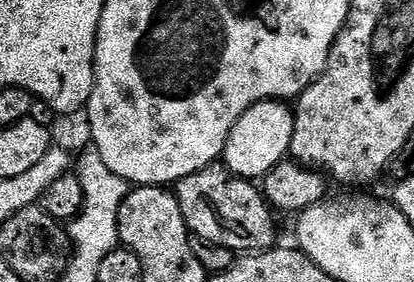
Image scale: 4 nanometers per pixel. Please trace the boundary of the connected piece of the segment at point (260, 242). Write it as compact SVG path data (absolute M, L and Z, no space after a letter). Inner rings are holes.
M224 164L208 165L203 171L195 171L195 175L187 175L175 186L179 211L183 211L183 219L187 223L190 234L207 245L218 245L230 249L234 255L263 253L278 244L277 229L273 226L274 210L265 199L264 192L257 189L252 180L234 176Z

